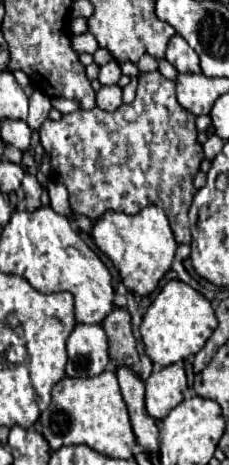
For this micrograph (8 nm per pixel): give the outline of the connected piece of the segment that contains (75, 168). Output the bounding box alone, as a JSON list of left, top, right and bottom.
[39,71,203,243]

